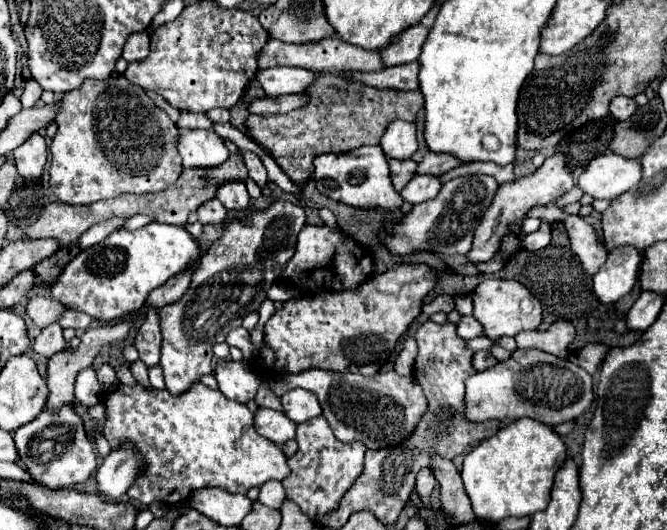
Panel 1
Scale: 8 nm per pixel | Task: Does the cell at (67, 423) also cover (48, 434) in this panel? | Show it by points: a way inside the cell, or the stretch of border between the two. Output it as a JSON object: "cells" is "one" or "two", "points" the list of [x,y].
{"cells":"one","points":[[59,431]]}

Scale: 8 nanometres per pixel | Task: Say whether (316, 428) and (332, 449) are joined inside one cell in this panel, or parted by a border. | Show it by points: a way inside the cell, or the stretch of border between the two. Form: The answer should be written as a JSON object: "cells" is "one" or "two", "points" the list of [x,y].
{"cells":"one","points":[[330,436]]}

